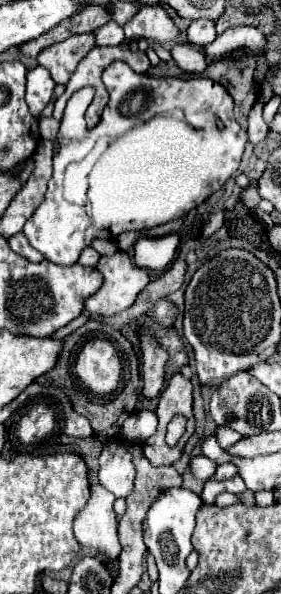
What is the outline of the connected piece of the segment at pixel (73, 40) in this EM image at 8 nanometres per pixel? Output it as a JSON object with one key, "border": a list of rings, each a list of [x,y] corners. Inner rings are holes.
{"border":[[[74,34],[64,42],[52,44],[38,54],[38,64],[46,66],[56,84],[66,84],[80,60],[96,46],[94,34]]]}

